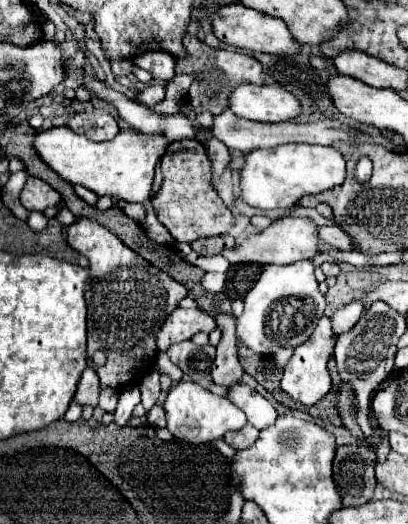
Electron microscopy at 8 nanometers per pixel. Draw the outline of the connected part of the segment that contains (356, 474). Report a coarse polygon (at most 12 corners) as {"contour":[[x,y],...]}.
{"contour":[[340,445],[334,483],[344,507],[372,499],[376,453]]}

